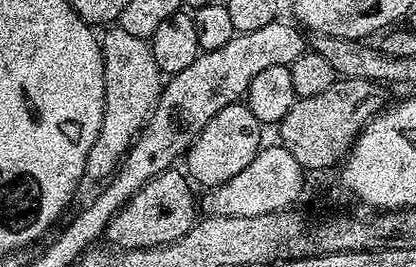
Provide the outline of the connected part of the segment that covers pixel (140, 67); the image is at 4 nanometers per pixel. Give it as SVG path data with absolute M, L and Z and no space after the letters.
M117 26L106 29L101 36L103 69L105 70L105 102L101 130L89 150L88 169L100 168L106 174L114 173L119 161L127 155L133 138L138 137L146 119L159 101L161 73L153 58L148 41L135 37Z

